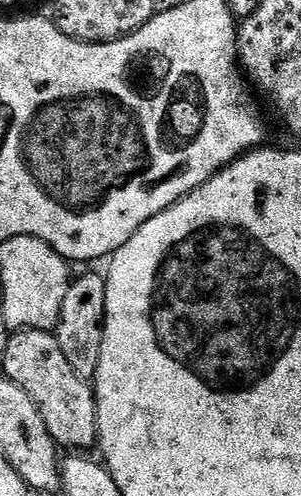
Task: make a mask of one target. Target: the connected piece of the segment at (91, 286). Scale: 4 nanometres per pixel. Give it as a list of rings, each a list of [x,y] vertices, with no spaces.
[[[102,272],[87,273],[79,278],[76,276],[70,282],[61,304],[59,324],[53,330],[61,351],[65,351],[65,359],[69,359],[69,367],[73,367],[73,371],[77,371],[77,375],[88,383],[94,382],[97,363],[101,363],[106,294],[107,282]]]

